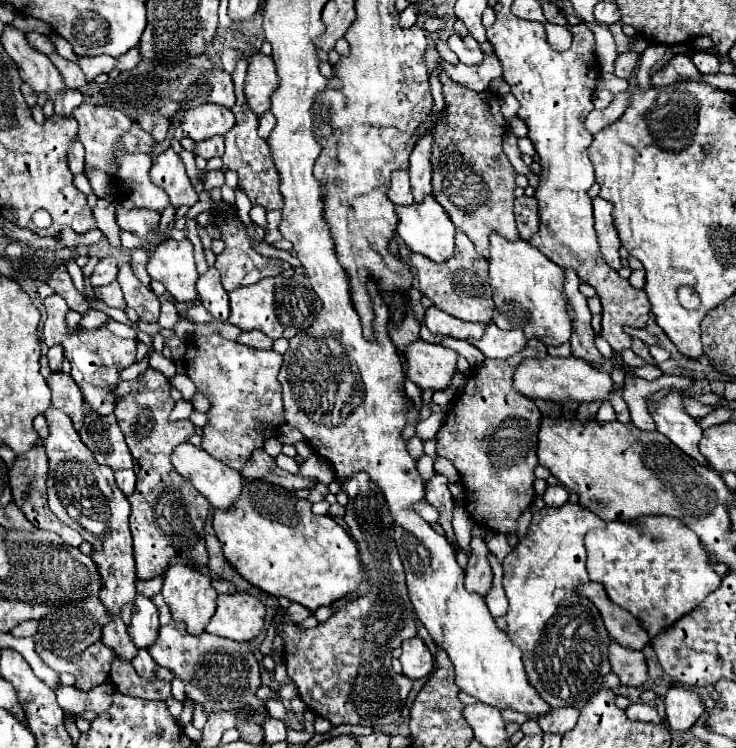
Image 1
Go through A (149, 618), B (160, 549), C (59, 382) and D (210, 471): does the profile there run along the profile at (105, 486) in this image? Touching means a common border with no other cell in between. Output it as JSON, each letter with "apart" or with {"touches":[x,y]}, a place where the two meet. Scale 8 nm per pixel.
{"A":{"touches":[130,638]},"B":{"touches":[131,537]},"C":{"touches":[67,415]},"D":"apart"}

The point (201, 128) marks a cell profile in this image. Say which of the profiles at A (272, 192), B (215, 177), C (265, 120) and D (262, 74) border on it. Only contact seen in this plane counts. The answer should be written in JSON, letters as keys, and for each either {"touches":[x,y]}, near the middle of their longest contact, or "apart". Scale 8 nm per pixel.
{"A":{"touches":[233,124]},"B":"apart","C":"apart","D":"apart"}

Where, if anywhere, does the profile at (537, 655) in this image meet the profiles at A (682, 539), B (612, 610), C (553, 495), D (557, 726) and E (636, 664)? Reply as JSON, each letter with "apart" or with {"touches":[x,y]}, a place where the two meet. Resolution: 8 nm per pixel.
{"A":{"touches":[586,549]},"B":{"touches":[595,607]},"C":{"touches":[557,507]},"D":{"touches":[565,705]},"E":{"touches":[607,655]}}

